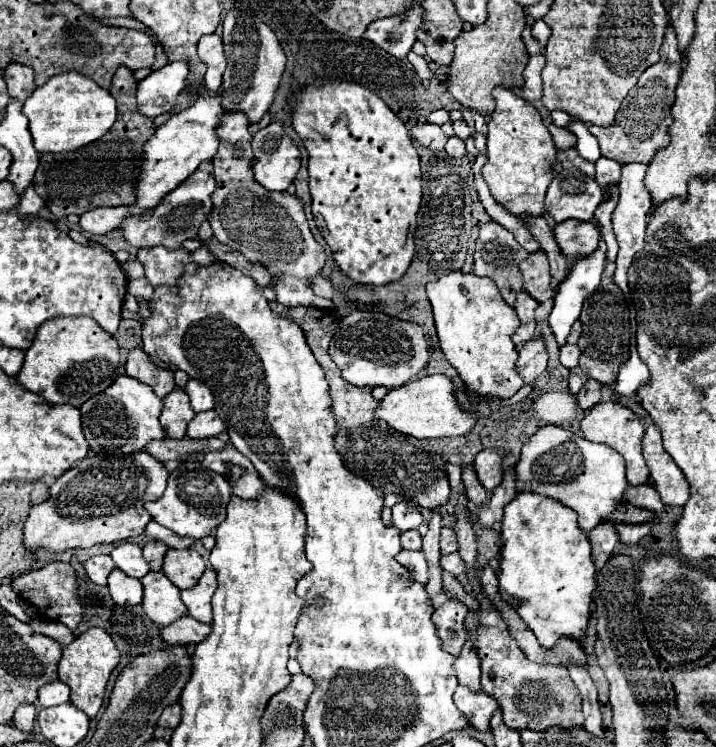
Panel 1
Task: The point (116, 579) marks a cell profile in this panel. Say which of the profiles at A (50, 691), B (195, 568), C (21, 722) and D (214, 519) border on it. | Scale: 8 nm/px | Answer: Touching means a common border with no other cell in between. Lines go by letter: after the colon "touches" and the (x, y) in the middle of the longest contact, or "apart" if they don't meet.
A: apart
B: apart
C: apart
D: apart

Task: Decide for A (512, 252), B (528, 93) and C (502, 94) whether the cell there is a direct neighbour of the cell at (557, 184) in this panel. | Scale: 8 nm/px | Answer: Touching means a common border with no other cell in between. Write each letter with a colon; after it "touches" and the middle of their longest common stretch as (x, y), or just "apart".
A: apart
B: apart
C: touches (546, 192)

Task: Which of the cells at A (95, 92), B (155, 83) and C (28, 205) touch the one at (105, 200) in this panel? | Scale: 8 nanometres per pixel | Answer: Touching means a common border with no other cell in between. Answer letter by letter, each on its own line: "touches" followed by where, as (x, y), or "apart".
A: touches (95, 139)
B: touches (137, 104)
C: touches (38, 194)

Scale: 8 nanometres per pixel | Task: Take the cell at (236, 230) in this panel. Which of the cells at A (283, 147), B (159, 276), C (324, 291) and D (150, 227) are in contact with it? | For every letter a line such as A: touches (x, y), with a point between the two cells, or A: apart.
A: touches (252, 169)
B: apart
C: touches (313, 289)
D: touches (212, 193)

